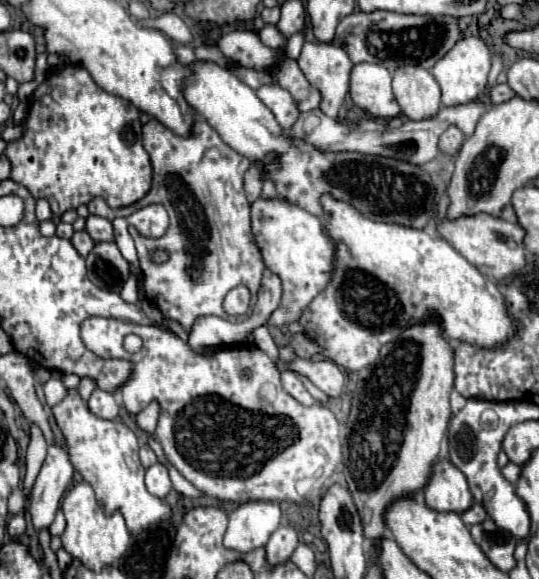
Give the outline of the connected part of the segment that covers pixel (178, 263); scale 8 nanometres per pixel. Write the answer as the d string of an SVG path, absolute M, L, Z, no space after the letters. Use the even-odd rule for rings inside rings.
M150 119L142 125L142 143L154 167L150 193L138 203L120 209L110 209L102 197L94 197L88 203L88 211L112 221L116 217L128 217L152 203L164 205L170 215L170 227L164 237L148 239L132 235L138 249L146 299L156 303L166 319L180 323L186 333L190 333L196 319L206 315L222 317L232 323L246 319L248 315L228 315L222 309L222 301L230 289L246 285L252 295L250 305L254 305L266 269L250 233L250 203L242 181L250 161L226 145L204 119L196 121L190 137L178 137L160 121ZM154 251L164 251L168 259L154 263Z

